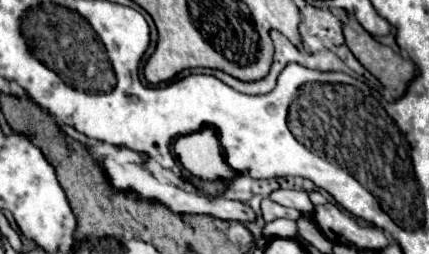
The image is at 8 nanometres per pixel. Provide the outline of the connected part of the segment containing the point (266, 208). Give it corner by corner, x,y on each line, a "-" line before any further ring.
267,197
261,201
261,211
263,211
263,219
265,219
265,221
273,221
275,217
285,217
285,219
297,221
297,219
301,217
301,211
291,209
291,207
277,205
277,203
273,203
273,201
267,199

